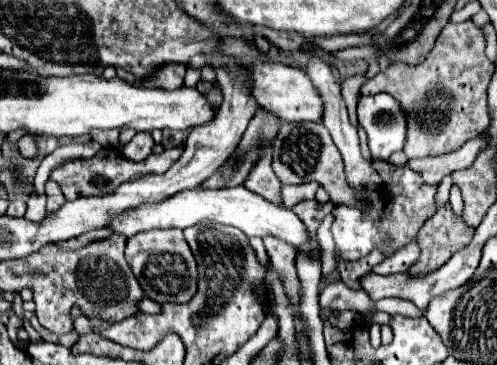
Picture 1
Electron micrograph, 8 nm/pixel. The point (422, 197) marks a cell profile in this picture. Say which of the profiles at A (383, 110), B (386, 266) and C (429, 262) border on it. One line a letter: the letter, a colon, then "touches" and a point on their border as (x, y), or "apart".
A: touches (379, 159)
B: touches (403, 246)
C: touches (425, 221)

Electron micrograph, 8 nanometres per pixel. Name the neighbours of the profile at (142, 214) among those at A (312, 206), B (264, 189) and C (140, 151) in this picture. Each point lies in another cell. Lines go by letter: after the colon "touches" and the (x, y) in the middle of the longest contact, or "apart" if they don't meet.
A: touches (303, 224)
B: touches (263, 197)
C: apart

